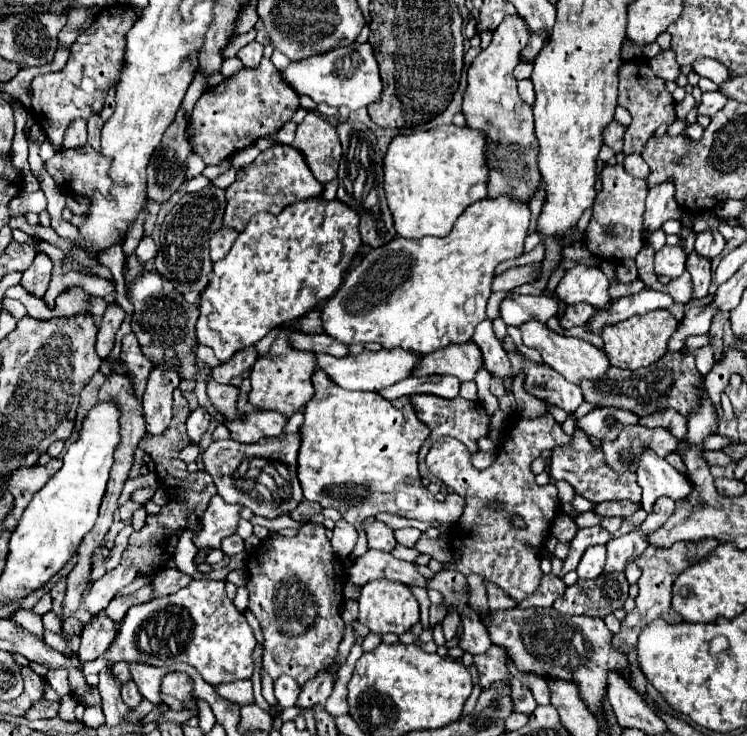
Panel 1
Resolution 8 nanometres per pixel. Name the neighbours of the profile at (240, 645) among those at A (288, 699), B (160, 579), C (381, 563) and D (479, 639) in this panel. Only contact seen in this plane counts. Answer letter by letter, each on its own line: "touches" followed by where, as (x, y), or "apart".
A: apart
B: touches (176, 591)
C: apart
D: apart

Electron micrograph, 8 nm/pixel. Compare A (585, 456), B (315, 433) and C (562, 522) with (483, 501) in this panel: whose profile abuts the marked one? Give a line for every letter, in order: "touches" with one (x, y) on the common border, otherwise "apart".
A: touches (565, 444)
B: touches (462, 507)
C: touches (551, 525)

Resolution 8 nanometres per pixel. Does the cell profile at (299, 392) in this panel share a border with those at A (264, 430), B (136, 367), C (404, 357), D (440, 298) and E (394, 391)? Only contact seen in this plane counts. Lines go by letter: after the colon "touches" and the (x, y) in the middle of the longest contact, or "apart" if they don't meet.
A: touches (274, 410)
B: apart
C: touches (316, 360)
D: touches (321, 319)
E: apart

